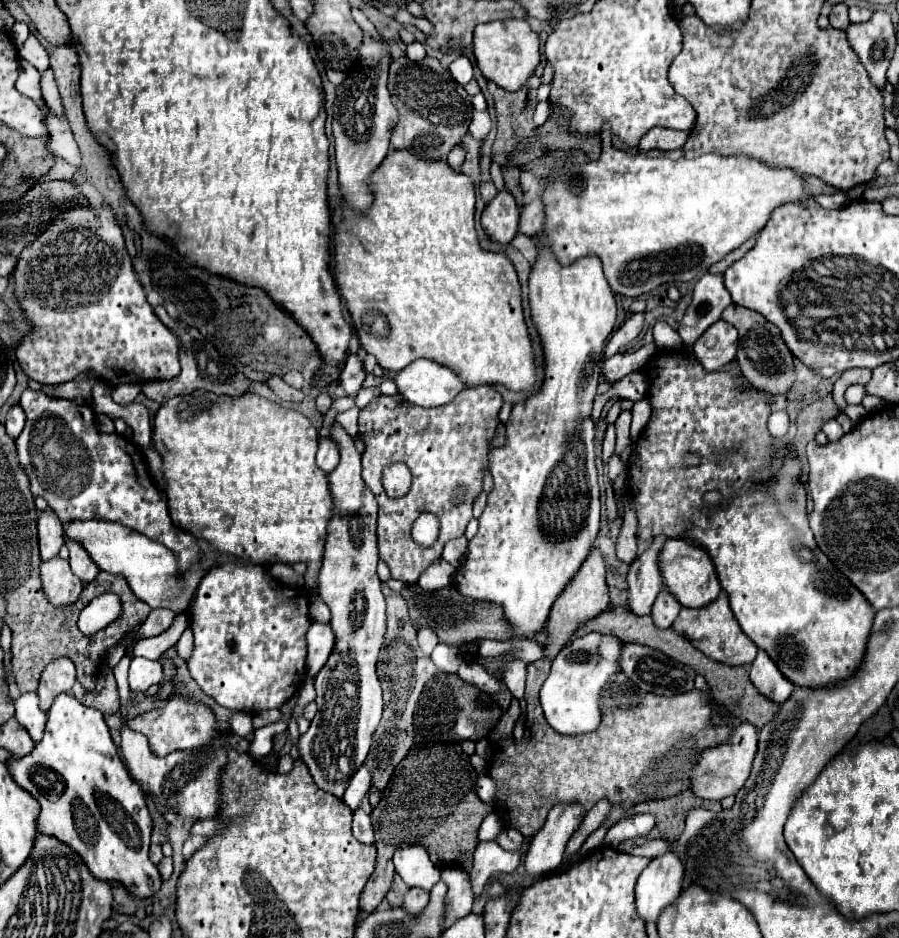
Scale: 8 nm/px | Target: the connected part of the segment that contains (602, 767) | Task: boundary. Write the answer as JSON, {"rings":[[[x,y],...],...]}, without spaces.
{"rings":[[[535,661],[529,665],[525,689],[527,701],[525,735],[519,743],[513,739],[501,741],[499,751],[495,751],[493,759],[489,761],[489,775],[497,781],[495,813],[503,819],[505,827],[519,829],[525,837],[533,837],[539,829],[543,829],[549,809],[557,803],[581,803],[583,811],[589,813],[601,799],[607,799],[611,807],[629,809],[643,801],[667,799],[689,789],[693,767],[699,763],[701,753],[709,747],[717,747],[723,741],[727,741],[735,729],[729,723],[727,725],[713,723],[713,709],[717,705],[705,691],[691,689],[687,693],[671,697],[643,693],[621,671],[615,673],[615,677],[611,677],[611,685],[607,685],[607,689],[603,691],[603,721],[599,729],[579,737],[563,737],[547,725],[543,709],[539,705],[539,687],[547,679],[549,667],[551,667],[549,661]]]}

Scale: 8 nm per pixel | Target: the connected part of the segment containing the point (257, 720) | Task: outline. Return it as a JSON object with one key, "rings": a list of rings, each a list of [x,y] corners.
{"rings":[[[269,709],[253,715],[253,725],[271,725],[271,723],[277,723],[279,719],[283,719],[283,713],[279,709]]]}

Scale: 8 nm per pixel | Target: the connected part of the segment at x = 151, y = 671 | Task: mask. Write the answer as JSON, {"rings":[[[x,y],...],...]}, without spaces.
{"rings":[[[133,657],[129,667],[129,687],[133,693],[145,693],[151,685],[161,683],[161,663],[149,661],[145,657]]]}

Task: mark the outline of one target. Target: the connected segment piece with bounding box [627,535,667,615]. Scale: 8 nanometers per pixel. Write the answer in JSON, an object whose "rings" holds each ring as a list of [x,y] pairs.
{"rings":[[[665,535],[655,537],[649,549],[631,563],[627,583],[629,583],[629,609],[633,613],[639,613],[639,615],[651,613],[651,605],[659,595],[659,589],[663,589],[659,553],[665,541],[667,541]]]}

